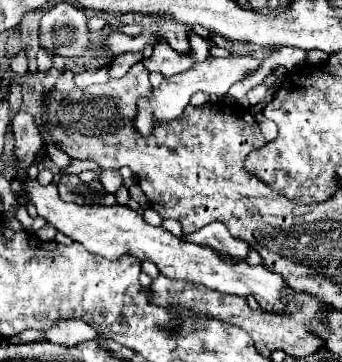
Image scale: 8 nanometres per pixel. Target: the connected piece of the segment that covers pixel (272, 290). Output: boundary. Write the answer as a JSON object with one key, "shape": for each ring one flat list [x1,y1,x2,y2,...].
{"shape":[[25,179,25,187,27,187,29,201,33,201,33,205,37,207,37,213,45,217,55,229,71,237,73,241,83,243,83,247,91,253,97,253,111,261,117,261,119,257,125,257,125,255,137,257,139,261,153,261,159,267,159,271,167,277,199,283,209,289,231,293,231,295,253,295,263,309,271,309,277,313,281,313,283,309,281,289,285,287,285,281,277,273,263,269,263,265,249,267,245,261,239,261,235,265,225,263,223,259,219,259,217,251,209,247,185,243,179,237,165,231,163,227,147,225,143,217,127,205,109,207,109,205,67,203,67,201,61,201,57,187,53,183,43,187,31,179]]}

